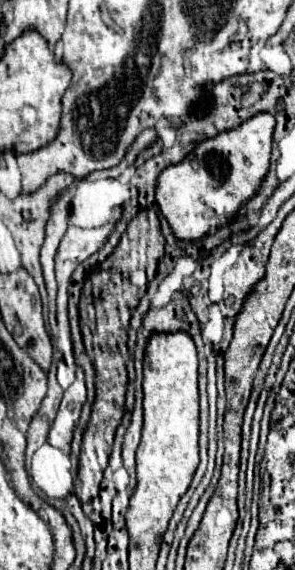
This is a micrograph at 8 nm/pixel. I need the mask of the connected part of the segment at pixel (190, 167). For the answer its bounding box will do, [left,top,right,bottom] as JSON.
[155,112,275,240]

